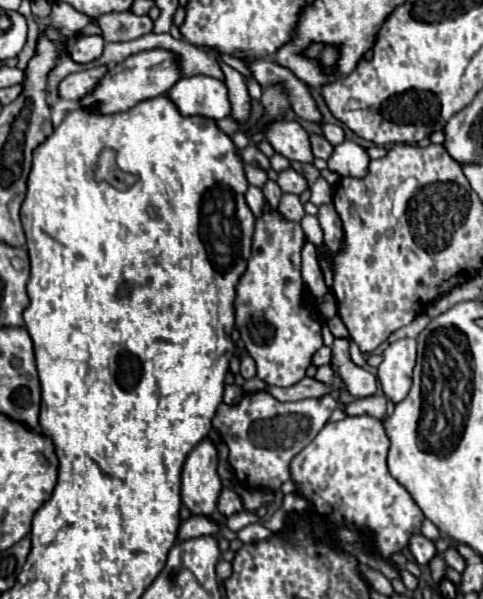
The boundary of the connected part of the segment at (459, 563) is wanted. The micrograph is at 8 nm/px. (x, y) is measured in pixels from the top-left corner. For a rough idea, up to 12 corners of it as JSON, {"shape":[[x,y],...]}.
{"shape":[[448,548],[444,554],[446,564],[456,572],[466,570],[466,560]]}

